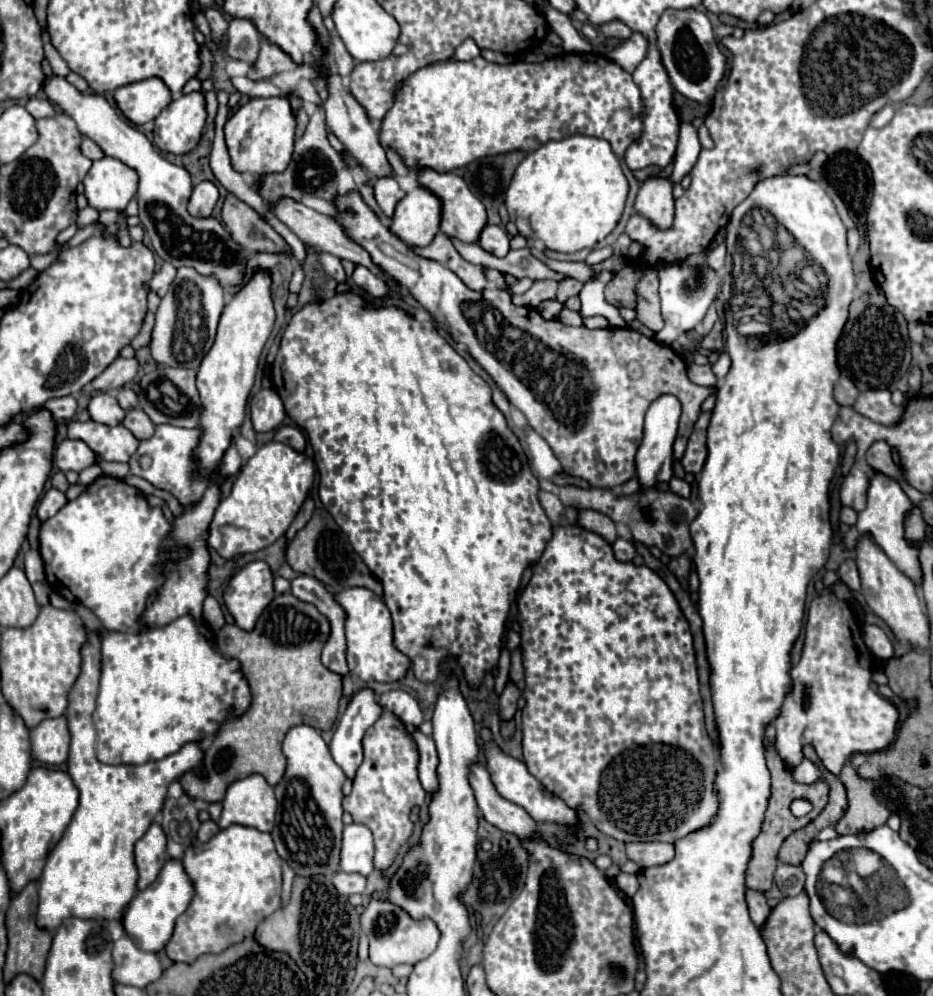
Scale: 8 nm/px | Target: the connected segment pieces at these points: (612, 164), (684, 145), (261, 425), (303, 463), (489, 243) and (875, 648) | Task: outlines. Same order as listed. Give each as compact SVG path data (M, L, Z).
M575 134L563 140L551 140L523 158L507 188L505 206L511 222L517 224L521 236L543 240L545 246L555 252L577 252L583 248L593 248L613 232L623 214L627 192L627 178L623 176L621 164L613 154L609 142L603 138Z
M681 124L673 174L669 178L673 184L679 184L691 172L691 168L697 162L699 152L701 152L701 144L699 144L699 138L697 138L697 130L691 124Z
M259 390L251 398L251 422L255 432L275 430L285 418L283 400L275 390Z
M267 442L241 468L231 494L221 500L209 528L209 546L223 558L257 552L283 536L313 486L315 464L281 442Z
M485 226L483 232L481 232L481 238L479 238L479 246L483 250L487 250L489 254L497 256L497 258L503 258L507 256L509 252L509 234L499 228L499 226Z
M863 626L863 640L865 640L865 644L867 644L867 648L871 650L873 656L877 656L881 660L893 658L893 644L881 628Z

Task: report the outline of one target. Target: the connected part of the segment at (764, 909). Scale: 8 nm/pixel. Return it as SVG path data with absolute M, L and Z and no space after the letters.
M747 890L747 904L749 904L749 914L751 914L751 920L755 922L757 928L763 928L767 918L769 918L769 904L765 902L765 896L761 892L753 892L753 890Z

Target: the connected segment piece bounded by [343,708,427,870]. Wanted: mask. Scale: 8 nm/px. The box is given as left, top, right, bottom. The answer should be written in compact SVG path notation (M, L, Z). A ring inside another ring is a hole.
M383 708L379 720L365 732L363 748L365 758L353 778L351 794L343 798L343 810L353 816L353 822L373 832L373 864L377 870L387 870L413 832L413 822L409 820L411 810L425 802L427 792L417 778L417 746L413 746L405 724L391 710Z

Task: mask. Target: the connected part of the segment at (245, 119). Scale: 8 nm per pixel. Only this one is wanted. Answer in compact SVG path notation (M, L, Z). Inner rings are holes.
M253 98L243 104L225 124L225 140L231 164L237 172L265 176L287 168L293 154L295 114L287 98Z

